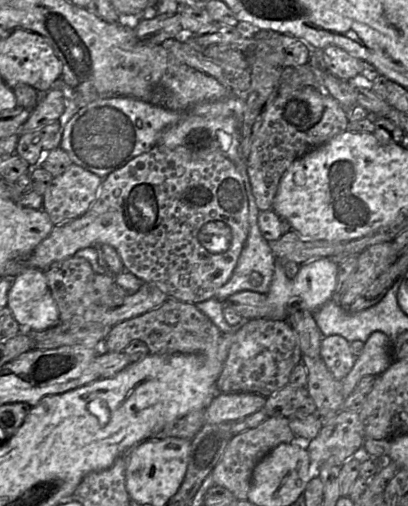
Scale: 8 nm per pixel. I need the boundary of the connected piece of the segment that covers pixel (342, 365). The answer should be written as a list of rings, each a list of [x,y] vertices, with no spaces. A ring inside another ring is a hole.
[[[339,335],[323,336],[320,356],[333,377],[339,381],[348,375],[356,359],[351,352],[350,342]]]

